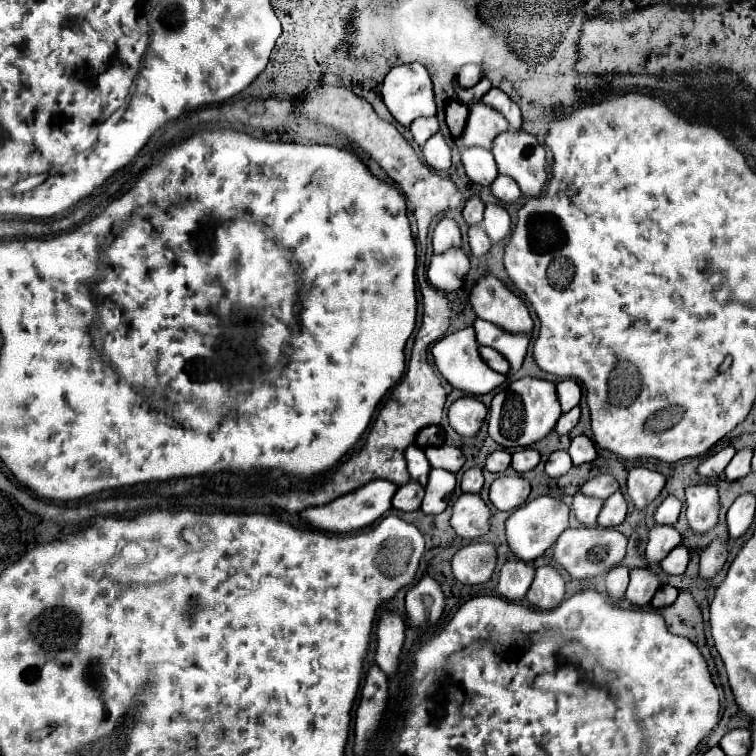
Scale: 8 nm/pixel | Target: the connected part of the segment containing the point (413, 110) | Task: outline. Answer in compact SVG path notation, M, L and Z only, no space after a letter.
M419 63L393 67L383 81L381 97L401 125L409 125L421 115L435 115L431 79Z

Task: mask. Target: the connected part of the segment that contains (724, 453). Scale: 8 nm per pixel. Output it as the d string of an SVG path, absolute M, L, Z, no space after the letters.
M723 447L719 453L711 455L709 459L705 459L699 465L699 475L701 477L715 477L715 475L723 473L723 469L729 465L729 461L733 459L733 455L735 455L733 447Z

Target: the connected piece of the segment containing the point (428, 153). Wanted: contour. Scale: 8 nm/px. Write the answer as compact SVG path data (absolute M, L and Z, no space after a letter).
M435 133L435 135L421 147L421 151L423 151L425 163L427 163L429 167L433 167L435 171L445 171L445 169L449 169L449 165L451 165L451 151L449 151L449 147L447 147L447 143L445 143L445 139L443 139L441 133Z

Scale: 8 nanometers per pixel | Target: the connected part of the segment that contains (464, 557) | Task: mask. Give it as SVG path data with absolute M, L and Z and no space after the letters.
M473 541L453 555L453 575L463 585L487 583L497 565L497 551L493 543Z

